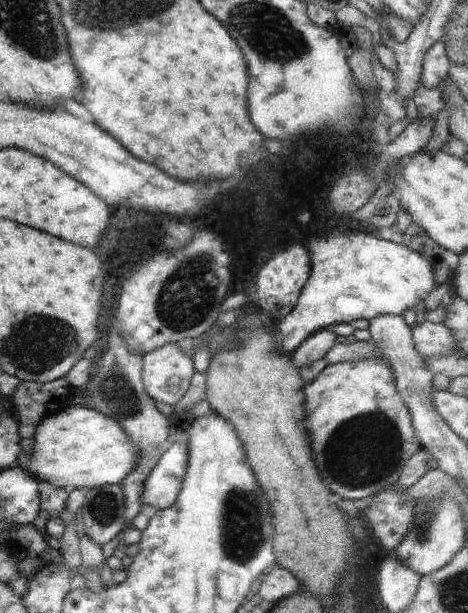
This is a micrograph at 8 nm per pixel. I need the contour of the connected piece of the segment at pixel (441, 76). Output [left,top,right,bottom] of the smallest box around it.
[420,41,451,88]

